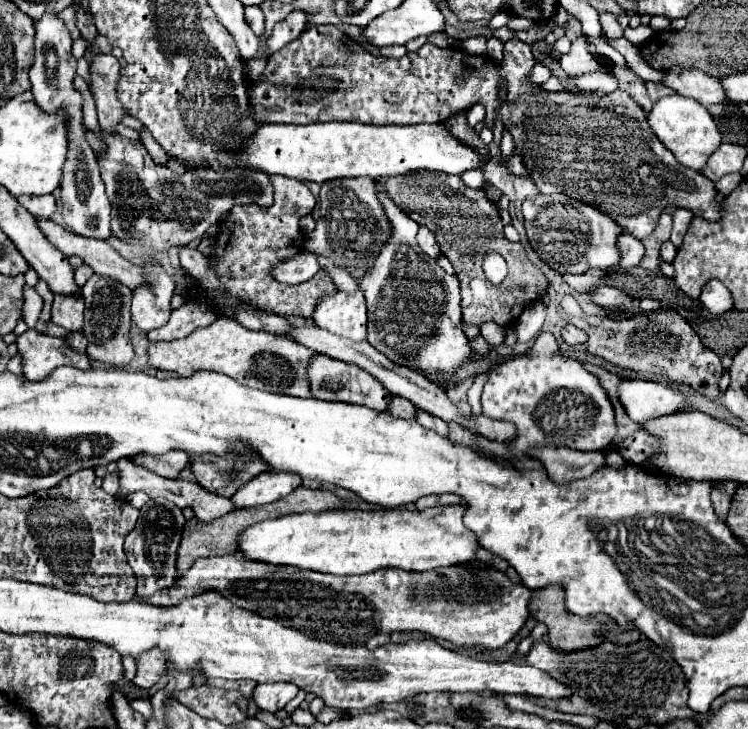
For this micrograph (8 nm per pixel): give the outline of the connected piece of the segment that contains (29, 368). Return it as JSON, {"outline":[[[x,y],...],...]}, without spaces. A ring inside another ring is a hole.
{"outline":[[[27,329],[17,337],[19,353],[25,359],[23,371],[29,381],[45,379],[59,365],[73,365],[77,369],[89,371],[91,363],[85,353],[77,353],[67,347],[63,339],[49,337],[37,329]]]}

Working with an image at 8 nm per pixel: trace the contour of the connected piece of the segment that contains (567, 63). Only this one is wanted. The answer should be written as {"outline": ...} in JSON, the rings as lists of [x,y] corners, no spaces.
{"outline":[[[579,33],[575,37],[575,41],[571,43],[571,51],[567,55],[561,55],[559,65],[567,75],[581,75],[581,73],[589,73],[589,71],[597,71],[599,63],[597,59],[587,51],[587,37],[583,33]]]}

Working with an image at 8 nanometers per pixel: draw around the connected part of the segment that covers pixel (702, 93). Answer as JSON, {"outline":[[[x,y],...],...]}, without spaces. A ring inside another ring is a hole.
{"outline":[[[671,67],[663,83],[673,87],[683,97],[697,99],[703,107],[711,107],[711,105],[727,101],[725,91],[721,89],[721,81],[711,75],[705,75],[699,69]]]}

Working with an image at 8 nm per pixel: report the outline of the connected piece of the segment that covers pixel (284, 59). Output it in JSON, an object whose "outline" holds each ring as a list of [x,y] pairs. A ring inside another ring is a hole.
{"outline":[[[317,25],[317,27],[309,27],[305,29],[295,41],[291,41],[289,45],[285,45],[283,49],[279,49],[277,53],[273,53],[269,57],[269,63],[261,75],[261,79],[257,83],[251,83],[249,87],[249,101],[255,109],[255,119],[259,123],[299,123],[299,125],[309,125],[309,123],[315,123],[315,121],[357,121],[357,123],[369,123],[369,125],[417,125],[417,123],[445,123],[449,121],[453,115],[457,113],[463,113],[467,109],[471,109],[475,103],[483,103],[485,105],[485,121],[483,125],[489,127],[489,129],[495,129],[495,123],[501,121],[505,129],[509,129],[511,137],[513,137],[513,145],[515,145],[515,151],[521,155],[523,163],[525,163],[525,169],[529,173],[529,177],[535,181],[535,185],[539,187],[541,193],[545,195],[553,195],[553,193],[563,193],[567,197],[573,197],[577,201],[585,201],[587,205],[593,205],[597,209],[601,209],[607,217],[611,217],[613,221],[617,221],[617,225],[621,225],[621,229],[637,239],[645,239],[647,235],[653,233],[657,221],[659,221],[659,215],[665,211],[667,205],[677,205],[677,207],[685,207],[685,209],[691,209],[695,215],[699,217],[705,217],[709,221],[715,221],[719,217],[719,211],[721,211],[721,205],[715,203],[715,185],[713,181],[709,181],[705,175],[693,171],[693,169],[685,169],[681,167],[681,163],[677,163],[677,159],[673,157],[673,153],[669,153],[669,149],[665,149],[665,145],[661,145],[661,141],[657,141],[657,135],[649,129],[649,123],[647,123],[647,115],[645,111],[623,91],[623,89],[617,89],[613,93],[607,93],[607,95],[597,95],[597,93],[573,93],[573,91],[543,91],[541,85],[535,85],[529,81],[529,75],[531,75],[531,69],[535,65],[535,59],[531,55],[531,47],[519,39],[509,39],[505,43],[505,49],[503,49],[503,61],[493,61],[493,59],[487,59],[483,55],[471,55],[467,51],[461,51],[461,49],[441,49],[441,47],[435,47],[433,43],[425,43],[419,51],[415,53],[407,53],[403,59],[385,59],[385,57],[379,57],[375,53],[371,53],[369,49],[365,49],[361,43],[357,43],[355,39],[347,37],[343,31],[339,31],[335,25]],[[501,83],[507,85],[507,93],[505,97],[501,97]],[[565,117],[575,117],[579,123],[575,125],[569,125],[569,127],[559,127],[563,123]]]}

